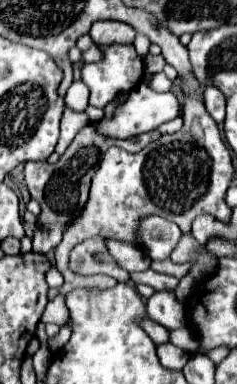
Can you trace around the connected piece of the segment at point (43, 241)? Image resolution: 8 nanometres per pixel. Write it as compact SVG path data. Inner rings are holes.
M86 124L76 138L72 140L72 144L68 146L68 150L60 156L60 160L56 164L48 164L48 162L28 162L24 168L24 180L28 186L30 196L40 204L42 212L38 216L36 222L36 230L34 230L34 238L32 238L32 250L38 254L46 254L48 250L56 248L62 240L64 230L82 214L86 202L88 202L88 192L90 192L90 180L94 176L94 172L100 166L100 160L104 156L104 152L112 146L124 148L128 152L140 152L142 148L146 148L150 142L158 140L160 132L146 132L146 134L138 134L136 138L110 138L104 136L102 132L98 132L96 124Z

